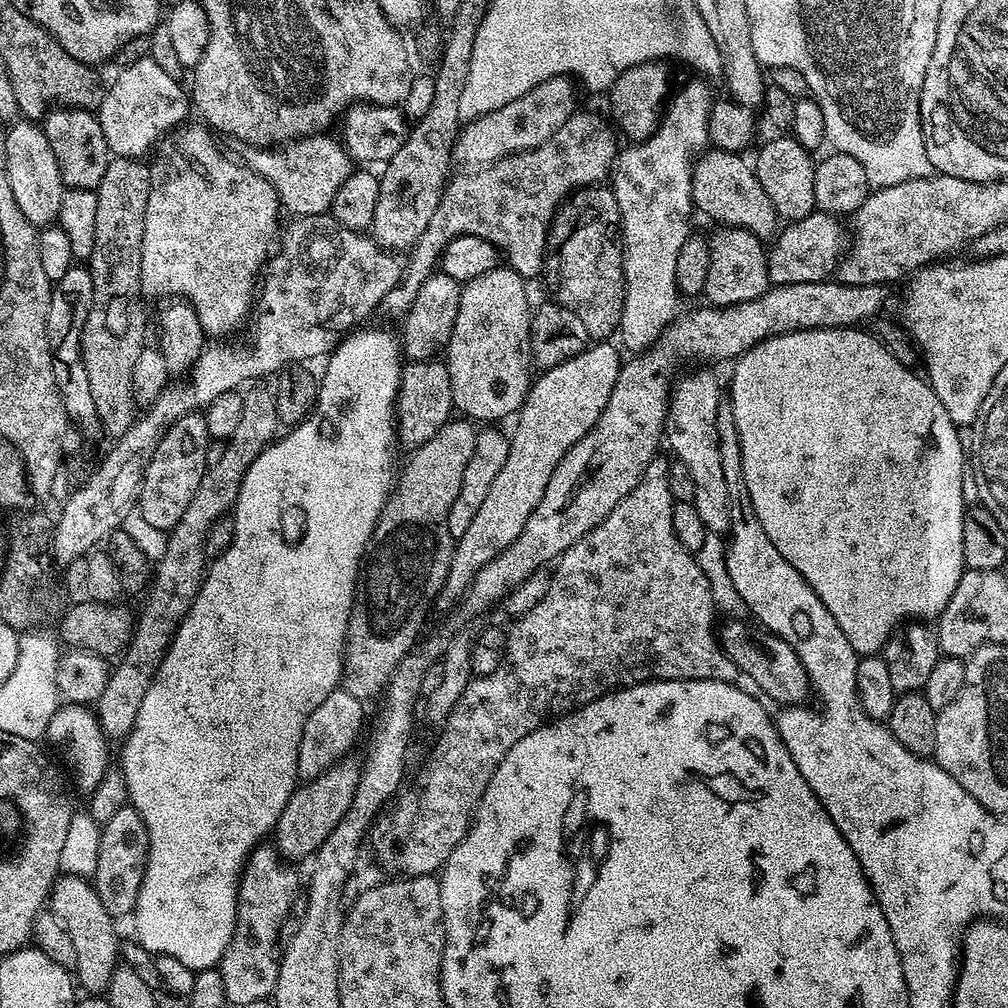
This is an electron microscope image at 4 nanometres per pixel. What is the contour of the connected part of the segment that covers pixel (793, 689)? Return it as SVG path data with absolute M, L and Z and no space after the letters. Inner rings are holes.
M728 618L718 628L720 648L734 662L737 673L741 677L749 676L766 695L777 700L780 706L800 706L810 696L808 671L802 666L796 651L780 636L774 635L759 623L748 620ZM752 623L752 624L751 624ZM721 627L721 628L720 628Z

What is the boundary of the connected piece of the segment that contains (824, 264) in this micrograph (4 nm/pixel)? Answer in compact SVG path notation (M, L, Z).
M817 210L806 218L793 220L781 227L774 243L767 249L769 281L778 285L829 279L846 252L844 228L836 220L839 219L833 213Z

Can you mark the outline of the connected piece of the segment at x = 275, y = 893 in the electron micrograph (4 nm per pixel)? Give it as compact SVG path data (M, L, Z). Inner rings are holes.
M264 847L253 848L248 863L244 865L236 895L236 929L218 965L225 980L225 996L229 1005L243 1006L246 1002L268 1000L275 993L284 919L292 909L292 901L302 892L302 876L292 869L295 867L286 862L275 847Z

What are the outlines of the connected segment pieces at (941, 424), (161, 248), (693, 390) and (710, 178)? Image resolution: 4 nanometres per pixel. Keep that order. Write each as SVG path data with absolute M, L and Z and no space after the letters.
M841 326L838 328L807 328L801 332L787 332L781 336L772 336L769 340L763 340L758 346L754 346L749 352L744 353L735 361L736 369L732 372L732 401L730 407L734 414L734 422L738 426L738 438L740 439L740 449L742 450L742 470L746 478L746 490L750 490L750 502L754 506L754 514L758 514L758 522L762 522L762 530L766 530L770 542L778 546L778 554L802 574L804 581L811 586L814 594L818 594L821 604L826 606L830 614L834 614L834 622L842 626L842 634L846 634L846 642L860 656L871 656L879 653L884 647L884 643L891 638L893 632L901 627L905 622L913 618L928 618L924 616L939 617L944 607L950 602L951 595L954 594L959 580L962 579L964 572L964 518L966 515L966 503L964 504L964 448L960 445L958 425L946 414L946 406L937 398L936 391L928 383L923 375L915 376L913 369L909 365L898 362L888 353L887 348L880 343L879 339L871 331L860 332L856 326Z
M188 122L173 129L160 140L155 153L156 161L151 161L152 189L142 234L140 291L145 297L187 300L195 306L209 337L228 338L243 324L245 327L253 311L258 281L282 228L282 205L274 186L270 186L266 178L253 172L243 162L235 164L216 145L217 137L203 123L200 124Z
M692 372L689 376L681 375L675 381L668 401L668 419L666 421L666 444L676 453L675 459L682 461L694 477L694 498L692 503L698 510L709 532L721 534L729 531L728 491L726 478L722 474L720 457L720 439L718 438L718 410L720 400L720 380L712 372Z
M708 150L697 159L692 170L692 203L712 220L721 225L744 228L758 239L771 241L778 232L778 217L774 202L766 198L762 182L758 182L756 169L744 161L743 155L734 152Z

